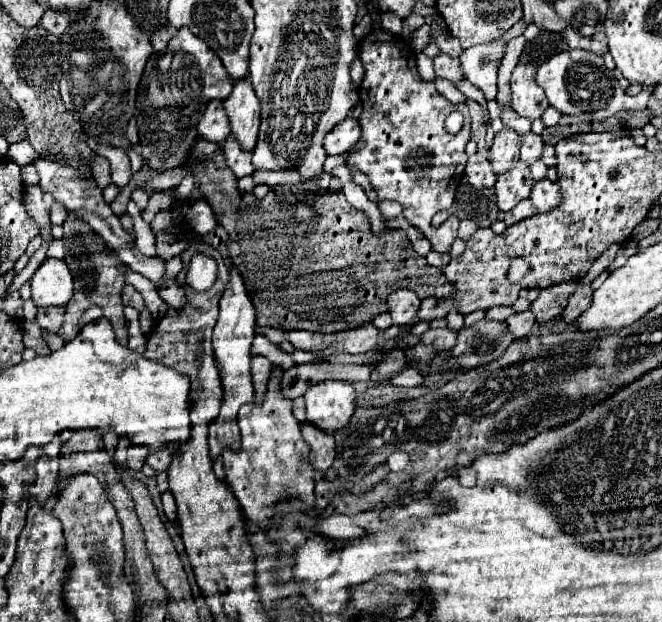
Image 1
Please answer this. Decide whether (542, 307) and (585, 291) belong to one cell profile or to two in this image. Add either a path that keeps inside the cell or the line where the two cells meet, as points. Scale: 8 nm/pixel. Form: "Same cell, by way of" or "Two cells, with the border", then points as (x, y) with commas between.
Two cells, with the border (560, 319), (560, 315), (562, 314), (562, 311), (565, 309), (565, 306), (567, 305), (569, 296), (574, 292), (577, 282)

